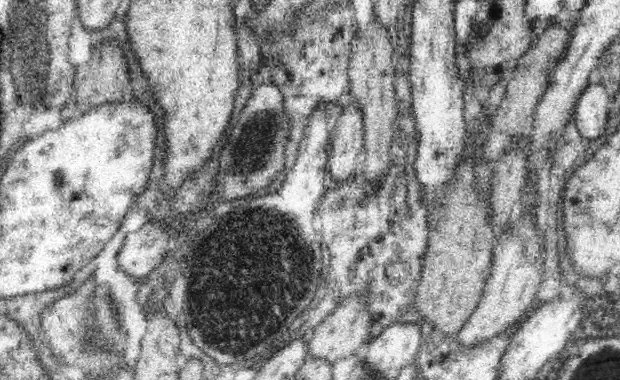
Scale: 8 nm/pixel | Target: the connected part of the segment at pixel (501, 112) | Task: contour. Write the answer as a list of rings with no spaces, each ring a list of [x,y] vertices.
[[[554,21],[536,37],[534,44],[526,51],[526,54],[522,55],[518,67],[513,71],[507,85],[503,101],[497,108],[494,119],[492,119],[491,134],[487,137],[485,156],[495,157],[495,160],[498,161],[506,149],[512,149],[516,135],[528,134],[537,103],[550,83],[551,75],[560,63],[560,57],[567,52],[572,31],[573,27],[566,30],[560,27],[557,21]]]

